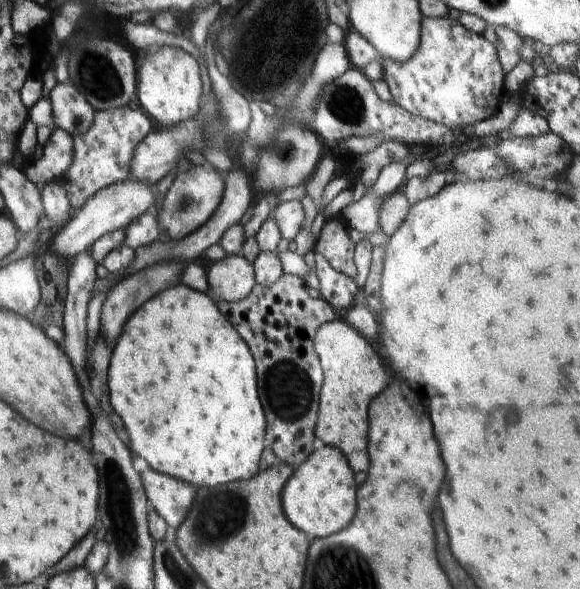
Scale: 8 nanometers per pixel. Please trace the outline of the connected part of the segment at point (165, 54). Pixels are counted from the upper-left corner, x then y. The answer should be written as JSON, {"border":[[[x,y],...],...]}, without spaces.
{"border":[[[158,47],[154,55],[146,55],[138,64],[135,102],[148,118],[172,127],[194,118],[200,109],[203,82],[198,59],[180,47]]]}

